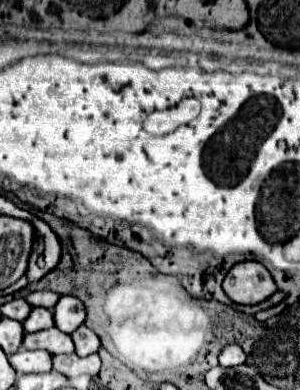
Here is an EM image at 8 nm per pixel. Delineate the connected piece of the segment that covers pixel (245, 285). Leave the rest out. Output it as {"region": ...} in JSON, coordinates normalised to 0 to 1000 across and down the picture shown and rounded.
{"region":[[[850,667],[797,672],[783,677],[750,718],[743,718],[750,754],[797,779],[857,779],[883,764],[897,764],[923,733],[897,692]]]}

